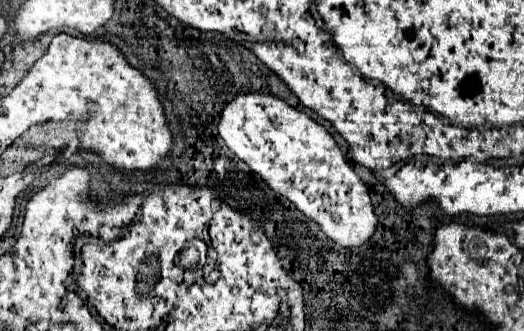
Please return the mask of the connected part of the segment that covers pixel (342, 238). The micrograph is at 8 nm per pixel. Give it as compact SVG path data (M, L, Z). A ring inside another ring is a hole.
M256 92L240 94L222 110L218 132L224 138L226 146L240 160L244 160L256 174L260 174L272 190L280 192L290 202L294 202L298 210L302 210L310 220L318 222L322 232L340 246L346 248L362 246L374 234L378 218L374 214L366 184L344 160L336 140L324 130L324 126L306 116L304 112L292 108L284 100L270 94L256 94Z

